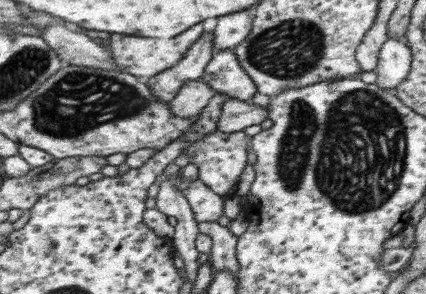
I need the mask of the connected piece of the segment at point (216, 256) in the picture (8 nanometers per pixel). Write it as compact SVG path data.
M206 221L198 224L201 233L213 238L210 263L217 272L232 271L237 277L240 270L237 257L237 246L240 236L233 235L228 227L223 227L216 221Z

